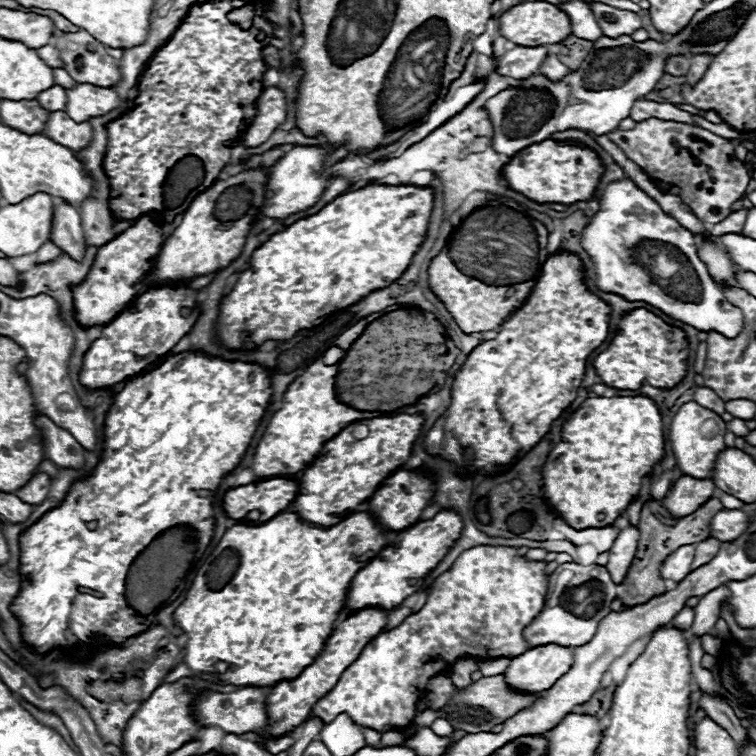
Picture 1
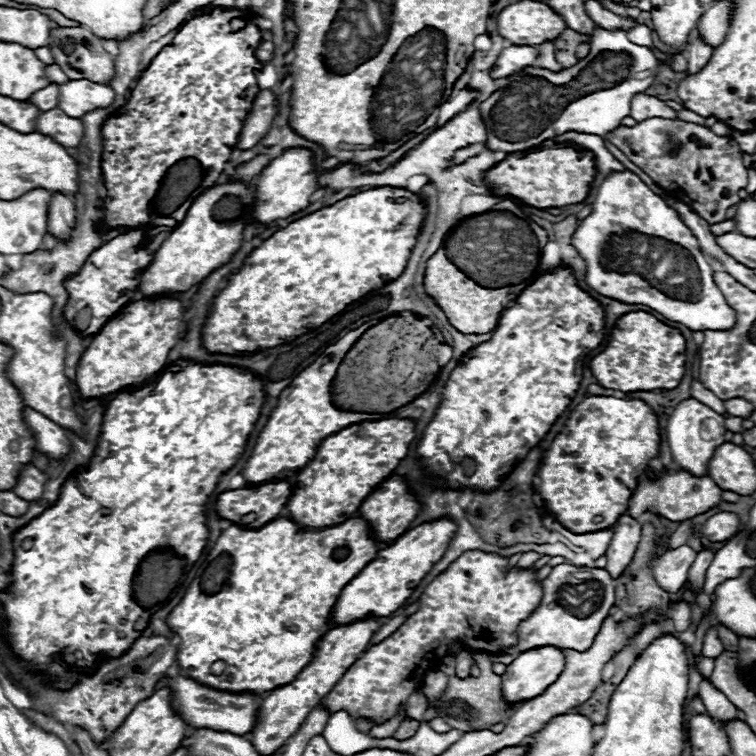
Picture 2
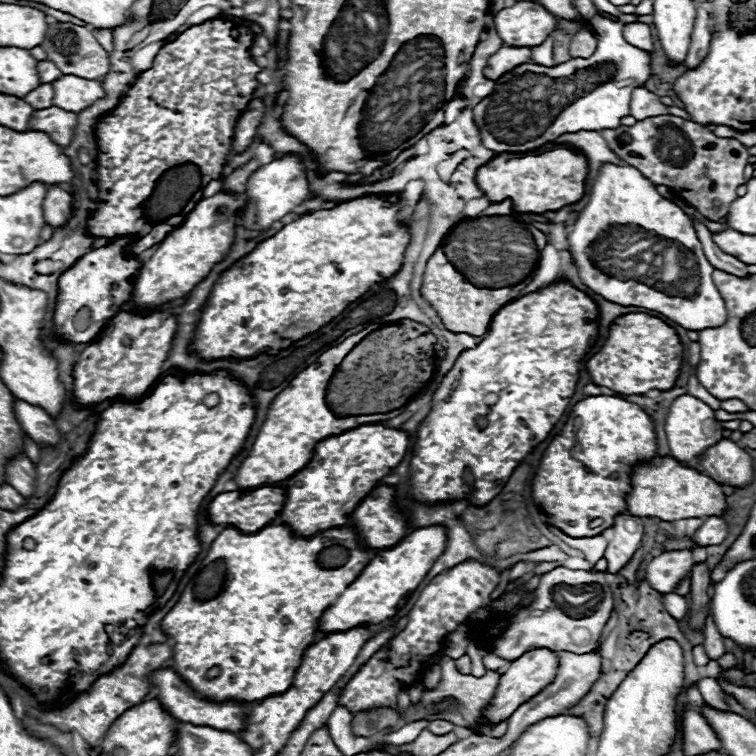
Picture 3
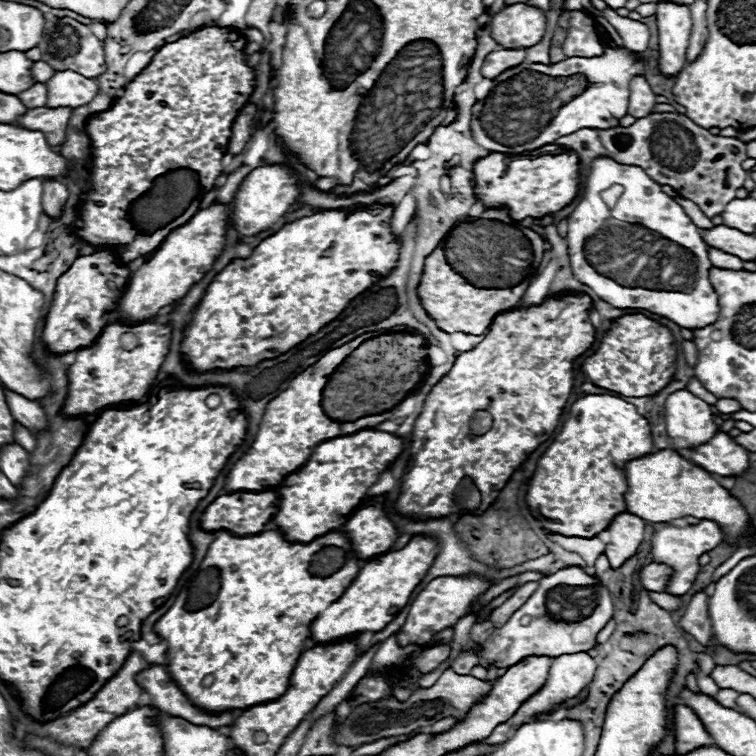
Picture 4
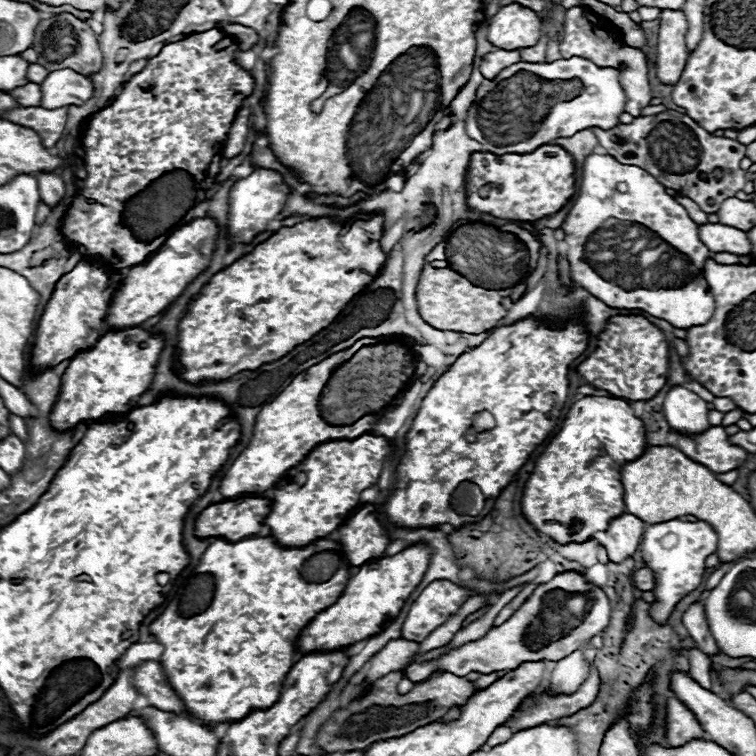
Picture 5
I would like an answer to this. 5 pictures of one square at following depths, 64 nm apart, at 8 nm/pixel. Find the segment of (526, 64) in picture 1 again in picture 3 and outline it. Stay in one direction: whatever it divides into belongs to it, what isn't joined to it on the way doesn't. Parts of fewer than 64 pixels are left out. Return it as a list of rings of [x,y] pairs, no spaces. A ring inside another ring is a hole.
[[[502,46],[490,56],[484,68],[484,76],[496,80],[498,76],[502,76],[502,72],[510,72],[510,68],[516,68],[518,64],[526,64],[526,60],[530,60],[530,48]]]

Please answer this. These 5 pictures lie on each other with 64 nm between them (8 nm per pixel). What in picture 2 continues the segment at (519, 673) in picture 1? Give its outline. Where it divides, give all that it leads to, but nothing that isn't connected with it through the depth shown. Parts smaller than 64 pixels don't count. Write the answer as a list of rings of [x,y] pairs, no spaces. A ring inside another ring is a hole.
[[[532,648],[522,652],[502,674],[502,698],[508,704],[526,702],[538,692],[544,692],[558,680],[564,668],[564,654],[560,648]]]

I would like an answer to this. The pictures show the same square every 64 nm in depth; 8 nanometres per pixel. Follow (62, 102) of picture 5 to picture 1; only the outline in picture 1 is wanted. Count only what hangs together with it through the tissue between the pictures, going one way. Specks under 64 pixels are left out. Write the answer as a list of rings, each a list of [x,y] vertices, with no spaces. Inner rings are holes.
[[[76,84],[66,90],[66,114],[72,120],[86,122],[92,116],[104,116],[118,106],[118,94],[112,88],[100,88],[94,84]]]

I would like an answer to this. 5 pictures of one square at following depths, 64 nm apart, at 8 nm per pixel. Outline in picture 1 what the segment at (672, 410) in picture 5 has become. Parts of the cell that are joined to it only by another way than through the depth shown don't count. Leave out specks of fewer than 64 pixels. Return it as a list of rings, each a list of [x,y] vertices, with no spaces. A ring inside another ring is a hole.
[[[686,402],[684,406],[680,406],[680,410],[674,414],[672,424],[668,428],[668,442],[672,446],[672,452],[676,456],[676,464],[678,468],[692,478],[710,478],[714,460],[718,456],[718,452],[724,448],[724,434],[726,434],[726,422],[712,410],[700,406],[698,402]]]

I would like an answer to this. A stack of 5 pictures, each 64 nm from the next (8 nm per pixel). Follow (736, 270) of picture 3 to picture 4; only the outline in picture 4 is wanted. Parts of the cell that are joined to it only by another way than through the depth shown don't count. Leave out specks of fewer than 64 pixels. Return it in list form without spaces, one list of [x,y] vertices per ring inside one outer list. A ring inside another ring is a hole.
[[[708,248],[708,258],[718,268],[744,268],[744,262],[738,256],[726,254],[726,252],[716,250],[716,248]]]

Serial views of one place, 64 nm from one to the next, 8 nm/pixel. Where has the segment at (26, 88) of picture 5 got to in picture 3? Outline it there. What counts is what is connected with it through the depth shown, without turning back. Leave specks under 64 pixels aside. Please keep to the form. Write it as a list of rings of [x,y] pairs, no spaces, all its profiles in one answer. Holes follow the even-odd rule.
[[[40,84],[32,92],[28,92],[22,100],[26,100],[34,110],[38,110],[38,108],[50,108],[52,106],[52,96],[54,96],[52,84]]]

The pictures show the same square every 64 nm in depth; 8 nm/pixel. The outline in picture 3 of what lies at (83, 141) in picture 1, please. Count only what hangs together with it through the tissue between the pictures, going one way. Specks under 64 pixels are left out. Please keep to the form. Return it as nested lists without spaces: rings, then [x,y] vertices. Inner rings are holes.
[[[50,106],[50,108],[34,110],[32,116],[28,118],[28,126],[42,128],[42,132],[46,132],[50,140],[54,140],[54,144],[66,146],[72,140],[72,130],[76,126],[76,114]]]

